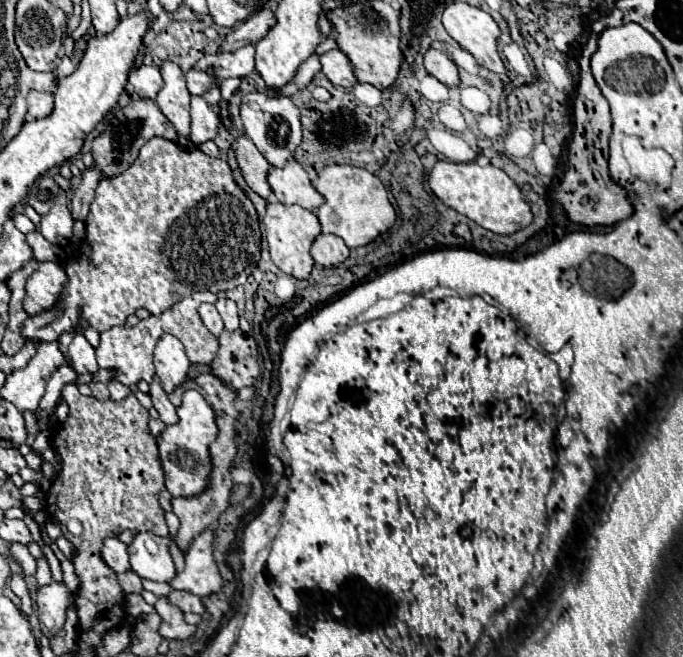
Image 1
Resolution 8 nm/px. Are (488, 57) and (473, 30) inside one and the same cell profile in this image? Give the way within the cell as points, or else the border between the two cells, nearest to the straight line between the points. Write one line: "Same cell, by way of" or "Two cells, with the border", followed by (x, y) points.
Same cell, by way of (481, 46)

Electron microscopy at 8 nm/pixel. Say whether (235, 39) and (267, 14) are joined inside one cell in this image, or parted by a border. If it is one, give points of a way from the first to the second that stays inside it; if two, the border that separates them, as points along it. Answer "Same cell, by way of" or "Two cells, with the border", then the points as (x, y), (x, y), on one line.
Same cell, by way of (254, 33)

